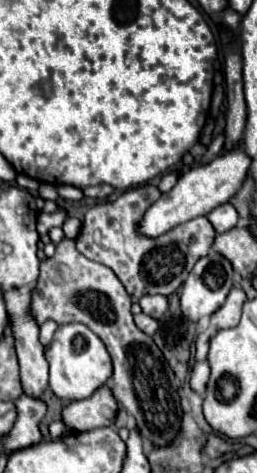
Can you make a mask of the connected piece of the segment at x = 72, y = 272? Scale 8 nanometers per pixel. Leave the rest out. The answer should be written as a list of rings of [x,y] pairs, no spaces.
[[[63,239],[57,245],[55,255],[41,263],[39,285],[31,301],[31,313],[35,315],[39,325],[47,319],[53,319],[59,325],[77,321],[87,325],[95,335],[99,335],[113,359],[113,395],[125,407],[125,411],[133,415],[135,427],[141,433],[145,445],[167,447],[177,443],[183,417],[177,393],[179,379],[167,377],[167,361],[163,353],[157,349],[149,335],[135,327],[131,315],[131,297],[109,267],[81,255],[75,249],[73,239]]]

